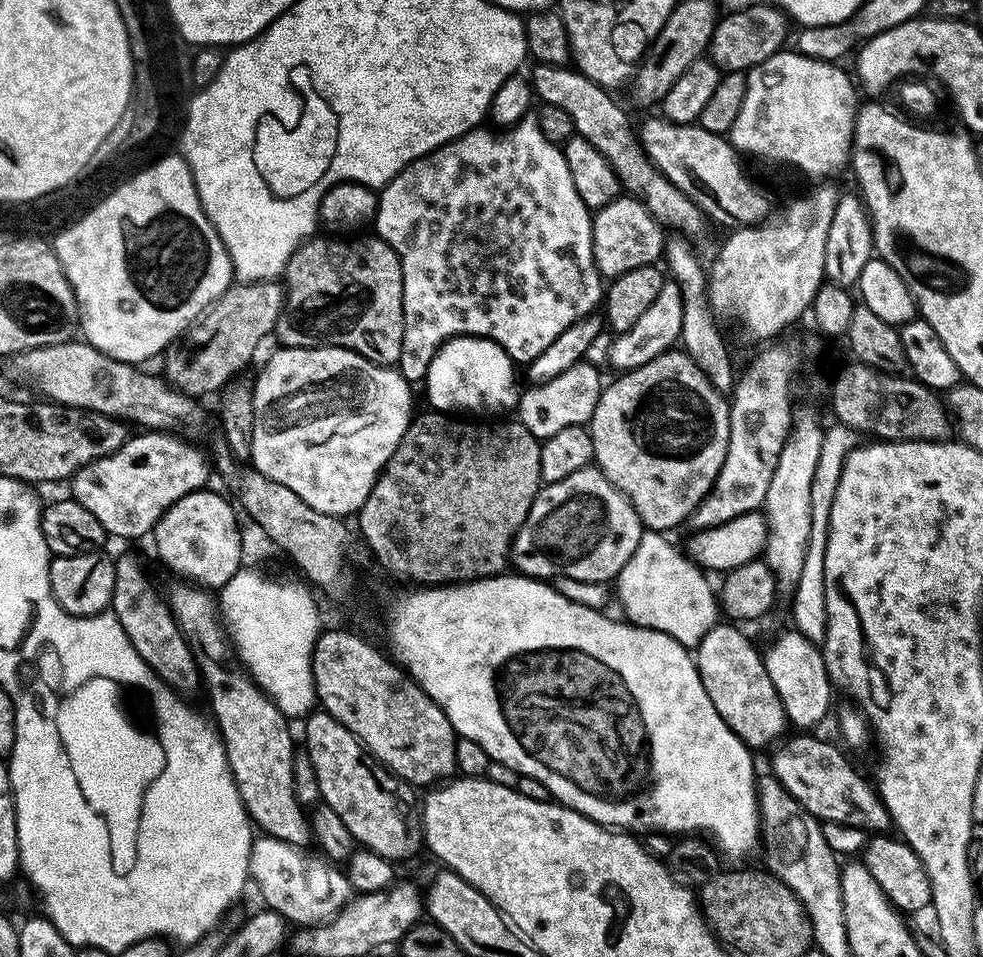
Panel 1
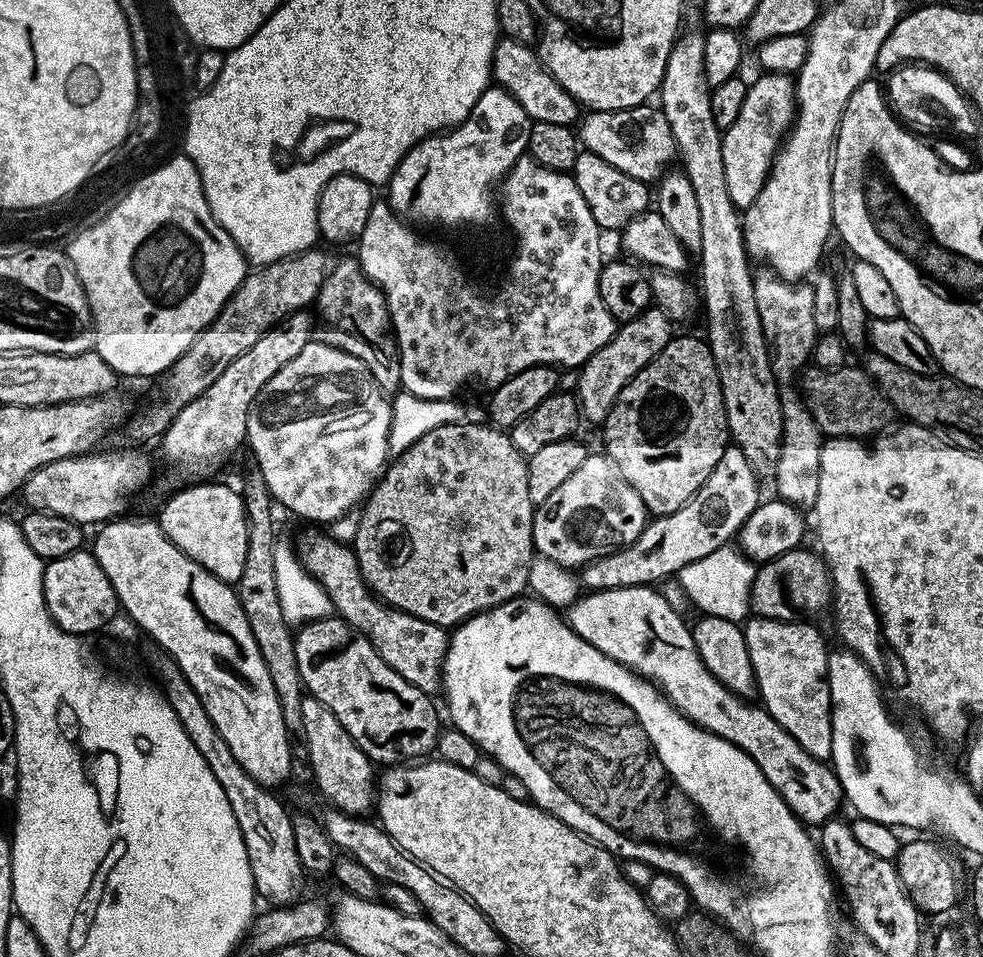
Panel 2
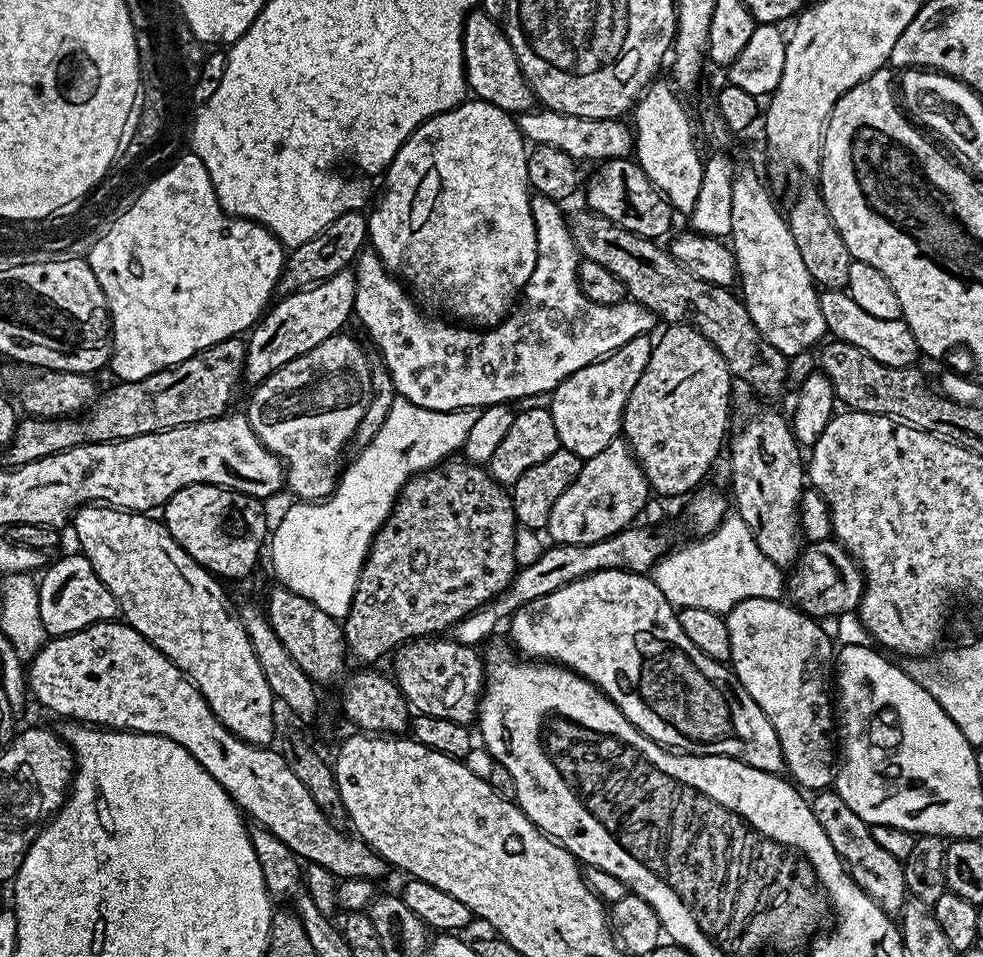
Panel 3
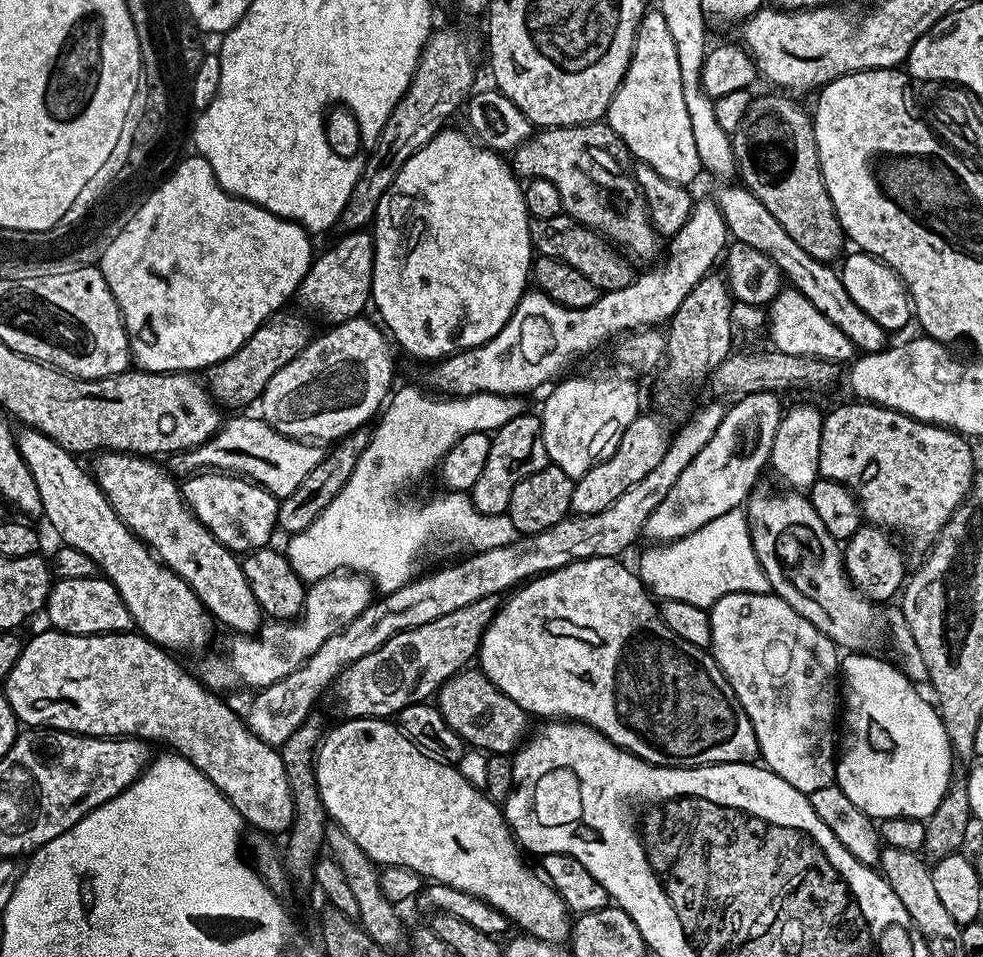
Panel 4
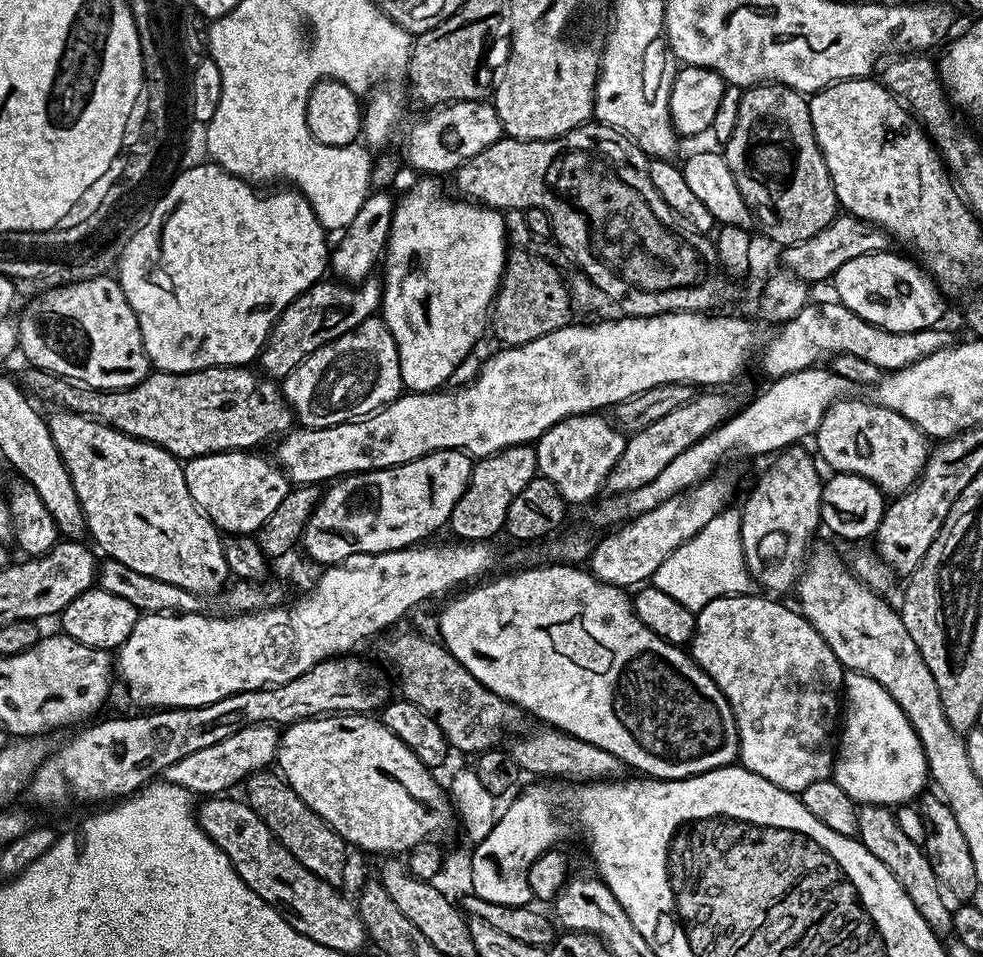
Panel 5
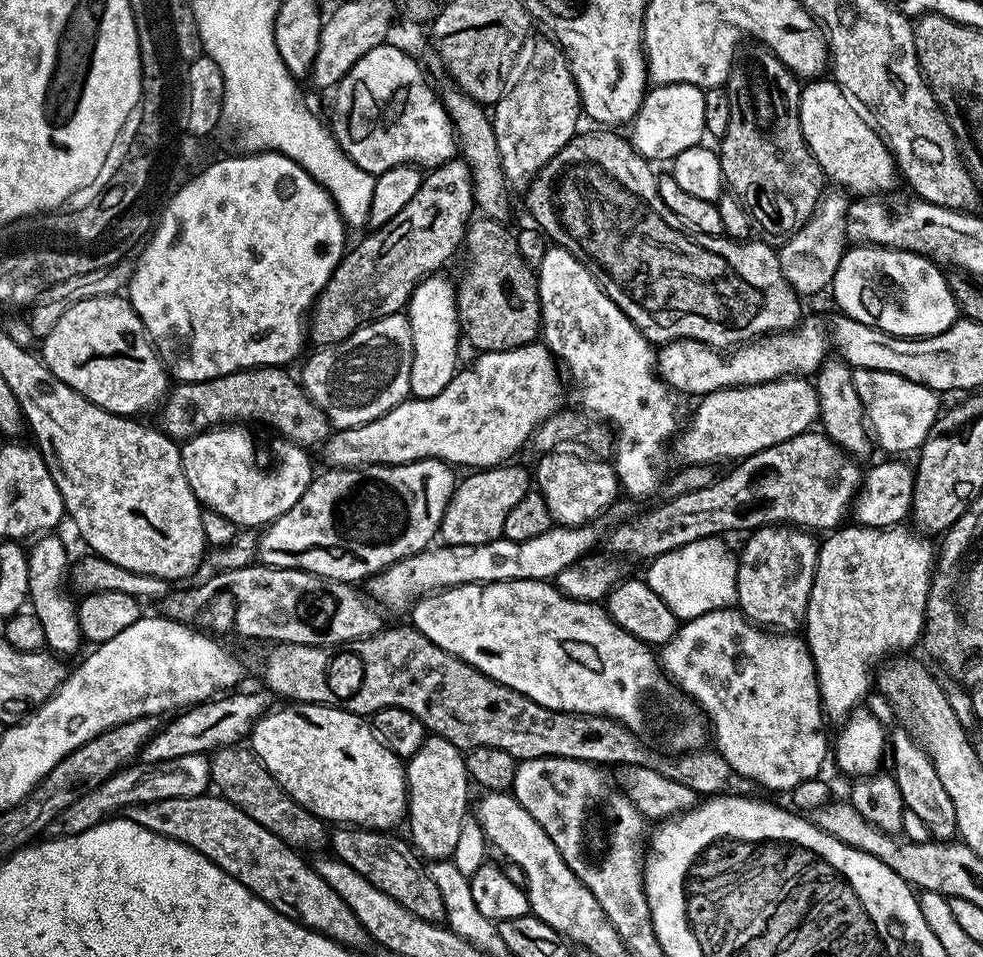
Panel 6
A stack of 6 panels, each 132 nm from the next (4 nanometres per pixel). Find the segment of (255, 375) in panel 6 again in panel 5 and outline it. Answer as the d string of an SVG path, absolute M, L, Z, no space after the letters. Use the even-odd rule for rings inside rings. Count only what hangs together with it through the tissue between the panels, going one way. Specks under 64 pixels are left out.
M221 366L204 368L201 372L162 372L153 371L138 386L133 388L115 388L102 391L100 388L88 388L84 384L75 383L63 376L55 376L52 372L32 370L28 376L27 387L41 392L56 406L80 416L90 416L117 428L122 434L133 436L135 440L145 440L165 448L181 462L187 462L195 456L209 456L215 452L239 452L252 450L255 444L264 444L267 440L275 441L292 431L294 417L288 401L284 399L284 389L277 381L257 374L248 366Z

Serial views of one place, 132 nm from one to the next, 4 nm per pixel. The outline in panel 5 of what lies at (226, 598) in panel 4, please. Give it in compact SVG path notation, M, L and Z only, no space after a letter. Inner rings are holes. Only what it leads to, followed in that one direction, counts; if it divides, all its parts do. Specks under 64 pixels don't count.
M56 410L47 421L78 494L87 535L96 539L95 547L105 557L197 594L219 593L229 583L222 533L190 498L181 461L165 448L135 440L90 416Z

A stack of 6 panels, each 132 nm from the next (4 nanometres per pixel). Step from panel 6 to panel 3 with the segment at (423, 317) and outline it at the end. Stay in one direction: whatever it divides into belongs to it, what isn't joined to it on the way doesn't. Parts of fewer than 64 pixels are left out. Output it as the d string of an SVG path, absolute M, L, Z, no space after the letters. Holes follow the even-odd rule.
M468 98L448 112L431 116L408 135L406 142L398 150L398 154L394 154L394 158L383 173L384 193L381 194L376 209L368 216L368 240L371 251L377 252L384 267L397 280L407 285L421 301L432 300L434 307L445 308L446 311L461 316L464 319L461 321L464 322L475 322L480 326L499 324L512 311L530 274L534 274L536 265L536 223L532 217L532 202L528 186L528 154L529 149L526 147L524 135L520 132L519 123L514 119L513 113L503 112L498 106L485 100Z

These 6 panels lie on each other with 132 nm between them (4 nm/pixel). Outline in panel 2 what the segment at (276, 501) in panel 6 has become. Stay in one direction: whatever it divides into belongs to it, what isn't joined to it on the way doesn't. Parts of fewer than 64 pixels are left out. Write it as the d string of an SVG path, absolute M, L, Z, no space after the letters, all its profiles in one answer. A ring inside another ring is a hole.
M192 482L189 488L176 492L164 504L158 515L160 529L191 560L198 562L210 574L230 585L237 585L246 566L248 545L248 509L239 491L216 482Z

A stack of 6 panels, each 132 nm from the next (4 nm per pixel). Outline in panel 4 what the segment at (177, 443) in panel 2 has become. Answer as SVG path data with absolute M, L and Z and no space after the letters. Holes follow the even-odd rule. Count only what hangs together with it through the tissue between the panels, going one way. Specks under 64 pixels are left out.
M368 230L344 232L341 240L333 248L313 259L308 273L302 278L298 289L299 307L313 308L329 325L335 326L347 320L357 319L372 298L372 275L374 274L373 233Z

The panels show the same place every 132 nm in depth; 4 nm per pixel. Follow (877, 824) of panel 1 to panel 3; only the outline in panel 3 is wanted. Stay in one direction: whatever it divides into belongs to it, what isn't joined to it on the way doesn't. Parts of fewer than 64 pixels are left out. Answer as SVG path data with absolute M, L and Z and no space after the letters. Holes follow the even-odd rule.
M615 568L584 576L580 580L562 586L562 590L554 590L554 594L546 594L534 602L522 606L510 617L510 625L512 624L512 640L528 655L525 657L535 658L540 662L555 662L565 668L572 669L579 676L585 676L605 696L612 699L614 706L618 706L618 710L622 710L624 717L638 731L646 734L646 738L658 742L664 748L690 756L725 756L754 766L754 770L783 773L785 766L782 746L778 742L778 734L774 734L774 726L770 726L770 718L766 718L766 714L762 714L762 706L758 706L758 702L754 702L754 698L750 698L750 694L746 694L742 682L738 682L736 673L727 663L702 654L702 650L698 650L698 646L694 646L694 642L690 642L690 638L686 638L686 630L682 630L676 614L677 609L663 596L651 575L639 572L620 572Z

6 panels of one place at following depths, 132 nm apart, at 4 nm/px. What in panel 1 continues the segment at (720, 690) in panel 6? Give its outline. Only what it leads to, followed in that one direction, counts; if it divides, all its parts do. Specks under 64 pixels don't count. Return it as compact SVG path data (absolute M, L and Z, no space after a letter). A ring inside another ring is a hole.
M784 632L772 646L763 653L764 665L778 690L778 698L786 710L789 721L797 724L797 729L812 730L816 723L828 712L832 704L834 685L828 678L824 653L817 645L811 644L801 632Z

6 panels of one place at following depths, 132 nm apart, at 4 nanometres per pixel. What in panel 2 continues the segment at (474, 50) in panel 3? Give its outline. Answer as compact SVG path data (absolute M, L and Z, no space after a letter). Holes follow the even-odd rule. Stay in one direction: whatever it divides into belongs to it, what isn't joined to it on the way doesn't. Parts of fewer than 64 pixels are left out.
M497 39L492 59L492 80L516 99L533 122L579 121L582 116L581 105L552 77L551 72L544 69L539 55L528 48L531 47L519 40Z

